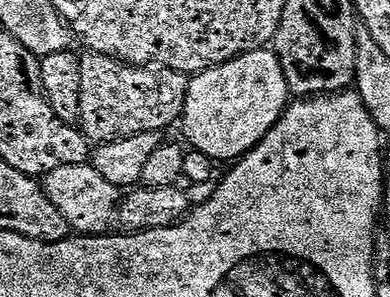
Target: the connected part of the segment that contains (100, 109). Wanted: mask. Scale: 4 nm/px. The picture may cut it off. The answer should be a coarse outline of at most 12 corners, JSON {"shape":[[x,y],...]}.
{"shape":[[81,59],[81,131],[99,146],[182,117],[188,83]]}

